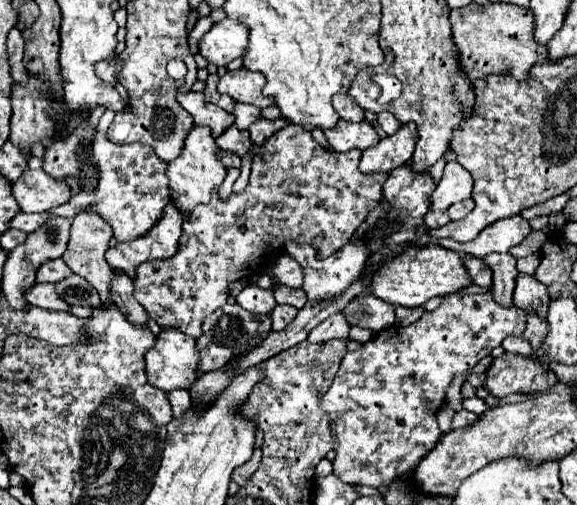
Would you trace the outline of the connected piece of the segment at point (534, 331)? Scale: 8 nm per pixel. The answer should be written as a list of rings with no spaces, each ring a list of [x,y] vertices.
[[[528,311],[528,321],[526,321],[526,329],[524,329],[524,339],[528,339],[532,343],[532,351],[536,355],[536,347],[540,347],[540,339],[544,339],[544,335],[548,335],[548,319],[538,319],[540,315],[536,315],[536,311]]]

